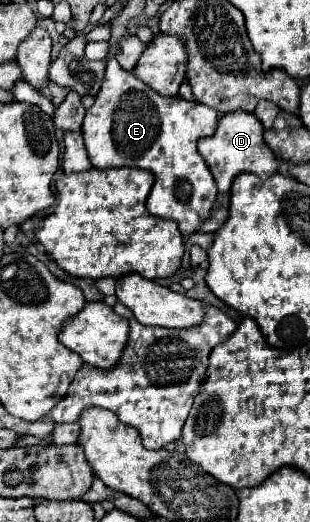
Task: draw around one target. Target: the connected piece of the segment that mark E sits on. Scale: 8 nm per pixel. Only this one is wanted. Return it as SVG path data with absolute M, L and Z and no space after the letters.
M111 57L107 61L105 83L101 85L93 107L87 109L81 131L93 167L109 169L127 165L155 173L155 185L147 197L149 213L177 221L181 233L191 235L211 217L217 199L215 179L209 175L209 169L197 151L197 141L213 135L217 121L217 111L211 107L181 97L167 99L157 95L133 73L125 73L117 59Z

